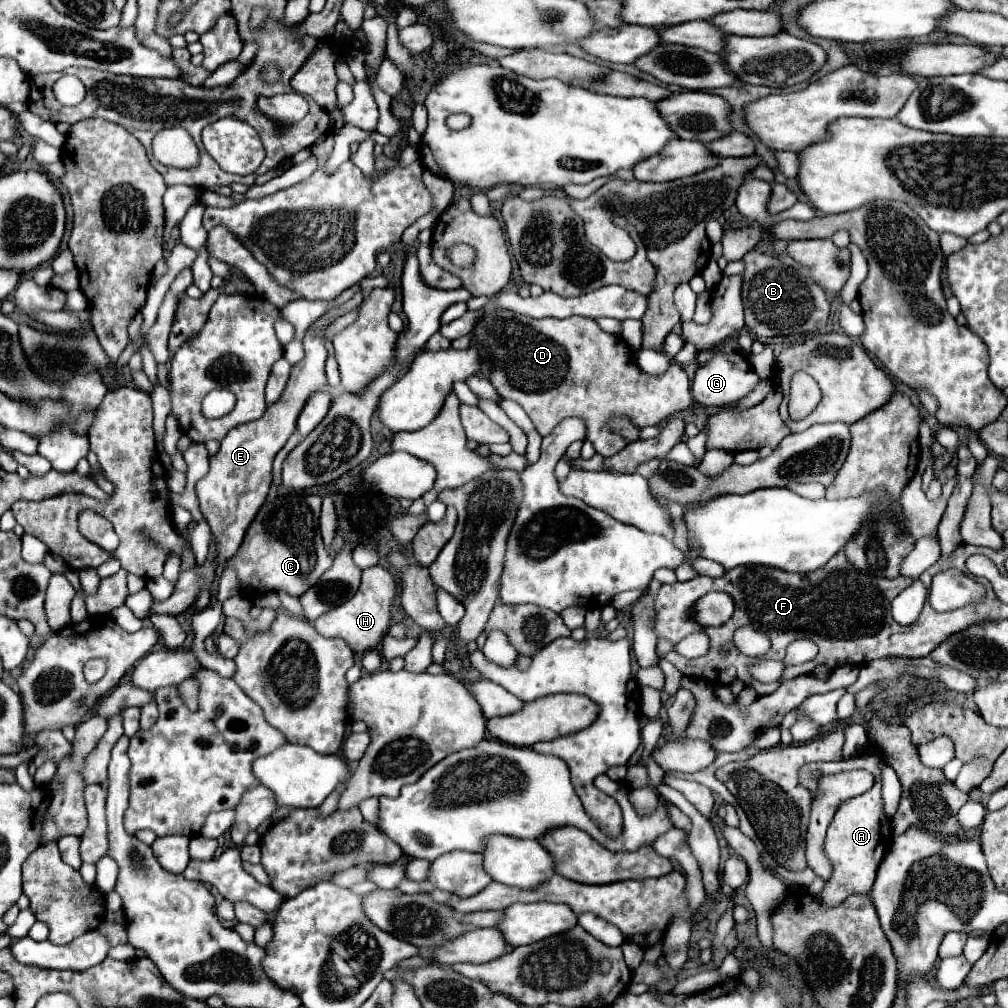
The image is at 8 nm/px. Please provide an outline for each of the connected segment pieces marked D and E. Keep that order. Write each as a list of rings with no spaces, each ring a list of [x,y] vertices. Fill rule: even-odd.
[[[488,305],[484,307],[482,317],[476,321],[472,337],[492,359],[492,369],[488,379],[498,391],[498,395],[520,403],[542,437],[552,433],[562,419],[578,417],[586,421],[586,439],[590,439],[596,453],[600,453],[602,457],[610,457],[620,449],[624,449],[626,445],[626,441],[620,439],[620,435],[612,435],[606,429],[606,421],[610,419],[610,415],[626,415],[634,425],[648,427],[648,425],[658,425],[670,415],[678,411],[686,411],[694,405],[690,393],[690,379],[682,369],[682,365],[670,363],[668,371],[662,375],[644,373],[638,367],[636,357],[632,355],[628,343],[618,335],[602,331],[598,323],[588,317],[534,319],[508,309],[498,309],[494,305]]]
[[[312,329],[304,335],[304,359],[292,365],[290,379],[280,395],[280,399],[268,405],[266,413],[252,421],[234,427],[220,445],[220,451],[210,457],[208,473],[196,483],[196,495],[200,501],[200,511],[208,521],[212,535],[218,541],[216,565],[224,565],[228,557],[236,553],[240,541],[256,515],[256,509],[266,501],[268,487],[272,483],[272,461],[276,453],[286,445],[288,437],[296,431],[296,413],[300,413],[300,405],[308,399],[308,393],[326,387],[324,363],[326,363],[326,347],[324,347],[324,329],[320,333],[312,333]]]

